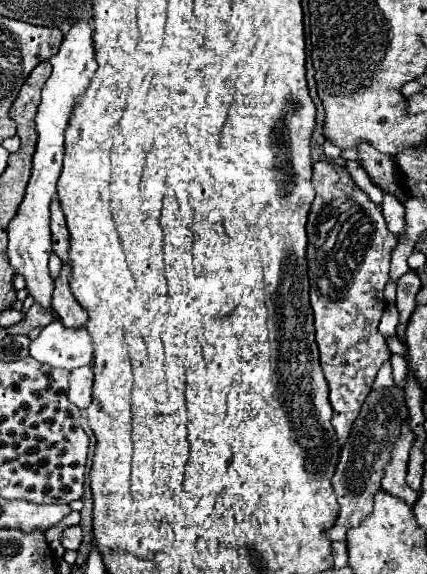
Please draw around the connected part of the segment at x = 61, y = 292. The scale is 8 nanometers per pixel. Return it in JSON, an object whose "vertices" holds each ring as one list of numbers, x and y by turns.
{"vertices":[[65,263,61,267,61,273,59,277,55,279,55,289,53,289,53,309,57,311,61,323,65,327,79,327,85,323,87,319,87,313,85,309,77,303,77,299,73,297,71,289,69,289,69,273,71,273,71,267]]}

